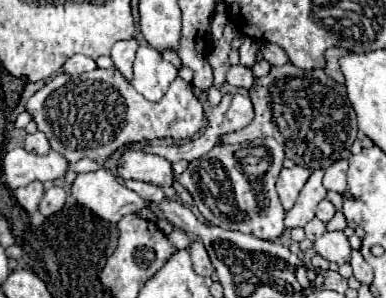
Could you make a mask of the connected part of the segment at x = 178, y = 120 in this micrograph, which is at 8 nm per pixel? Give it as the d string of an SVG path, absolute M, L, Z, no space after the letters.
M111 66L107 70L95 68L93 72L85 72L85 74L77 74L77 76L59 72L41 90L37 90L29 98L25 108L31 114L31 118L37 122L37 128L47 136L51 148L55 152L59 152L61 156L65 156L67 162L77 162L81 158L91 158L91 160L95 160L99 164L105 164L109 160L109 156L115 150L119 150L121 146L125 146L125 144L141 142L141 140L159 140L159 138L187 140L187 138L191 138L193 134L197 134L205 126L203 104L193 94L191 82L185 82L183 78L175 78L173 84L169 86L169 90L165 92L163 100L153 104L153 102L147 102L123 78L123 74L115 66Z

